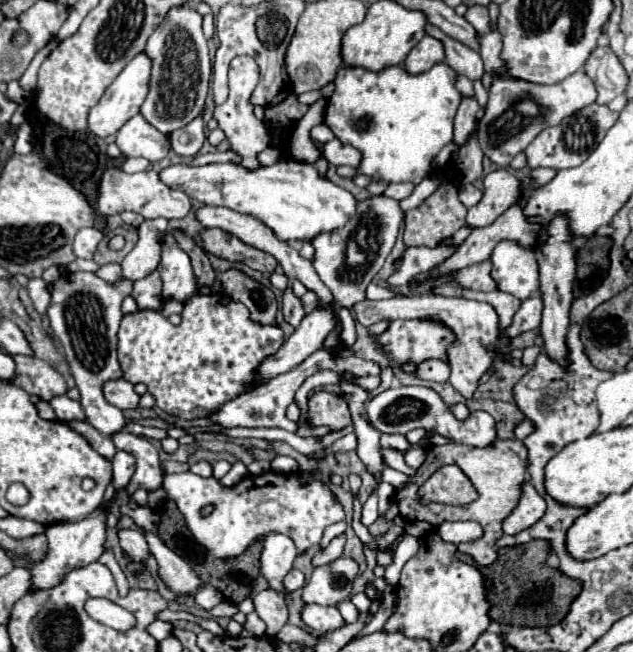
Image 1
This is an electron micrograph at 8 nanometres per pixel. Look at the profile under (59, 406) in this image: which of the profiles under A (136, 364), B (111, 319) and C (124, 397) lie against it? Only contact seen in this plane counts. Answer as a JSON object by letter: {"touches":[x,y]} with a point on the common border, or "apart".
{"A":"apart","B":{"touches":[83,409]},"C":"apart"}

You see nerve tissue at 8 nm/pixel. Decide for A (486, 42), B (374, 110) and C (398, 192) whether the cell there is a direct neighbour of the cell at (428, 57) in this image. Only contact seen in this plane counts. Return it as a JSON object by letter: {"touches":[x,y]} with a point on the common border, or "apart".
{"A":"apart","B":{"touches":[421,72]},"C":"apart"}

